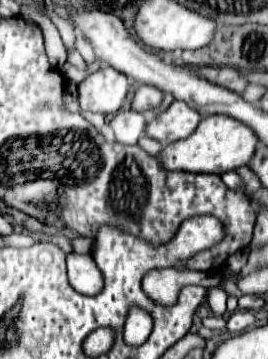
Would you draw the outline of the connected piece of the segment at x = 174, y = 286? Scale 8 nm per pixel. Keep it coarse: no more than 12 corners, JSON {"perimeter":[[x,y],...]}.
{"perimeter":[[154,268],[142,278],[144,294],[174,306],[186,284],[218,286],[220,274]]}

